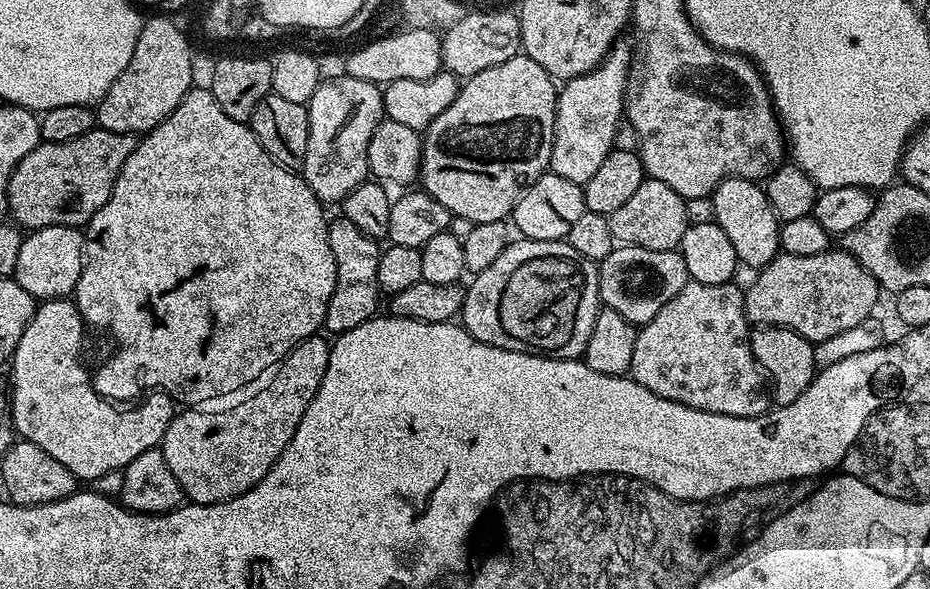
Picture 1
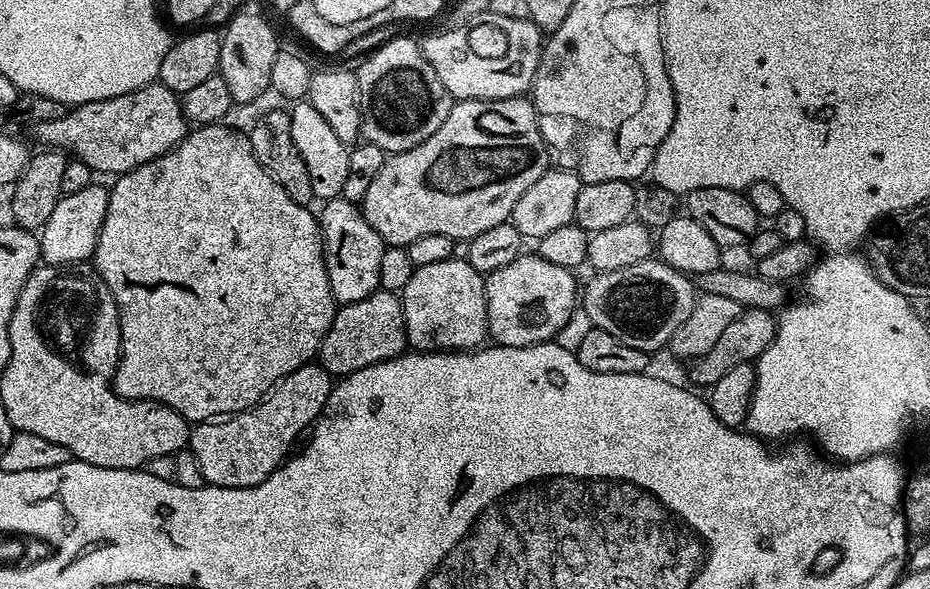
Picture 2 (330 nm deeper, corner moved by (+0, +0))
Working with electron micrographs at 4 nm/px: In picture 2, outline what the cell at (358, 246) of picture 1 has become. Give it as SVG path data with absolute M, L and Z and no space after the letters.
M343 198L325 200L319 205L320 234L324 237L324 261L330 278L330 290L337 305L358 302L380 288L378 269L382 267L385 243L366 222L364 209Z

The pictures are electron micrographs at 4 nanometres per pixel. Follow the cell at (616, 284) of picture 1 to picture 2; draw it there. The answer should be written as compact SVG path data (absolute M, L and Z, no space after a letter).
M659 258L634 262L634 266L622 266L622 270L597 272L591 278L593 280L582 288L582 307L589 315L592 327L606 330L606 334L614 334L614 338L626 342L626 346L634 346L649 354L655 354L663 344L665 347L671 341L682 322L690 318L690 310L694 310L698 299L693 281Z

